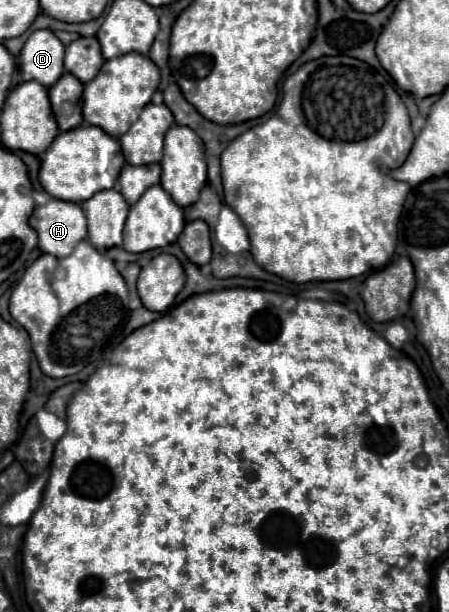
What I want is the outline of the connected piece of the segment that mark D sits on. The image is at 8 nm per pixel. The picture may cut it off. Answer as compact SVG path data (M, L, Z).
M34 30L18 56L18 66L22 80L36 80L42 86L50 88L58 76L64 74L64 44L54 36L52 30Z

